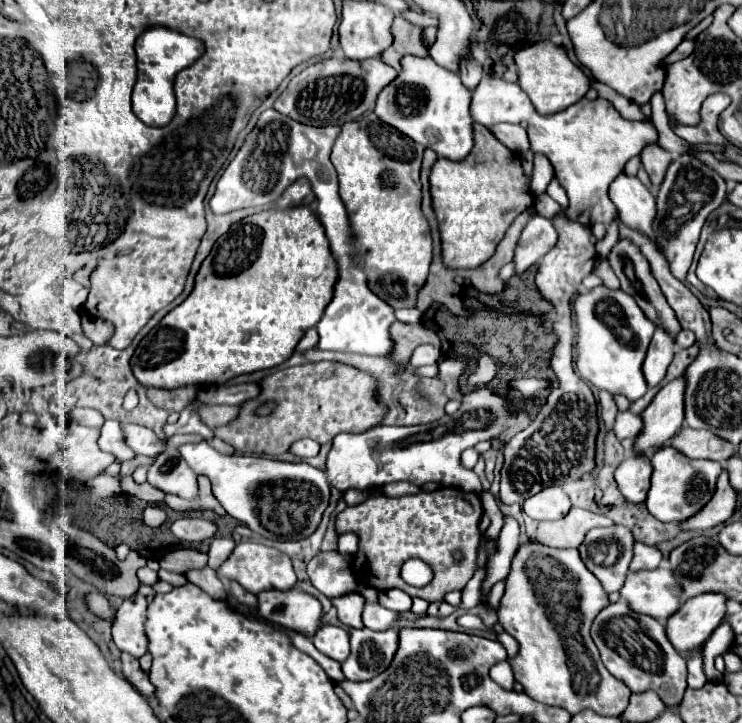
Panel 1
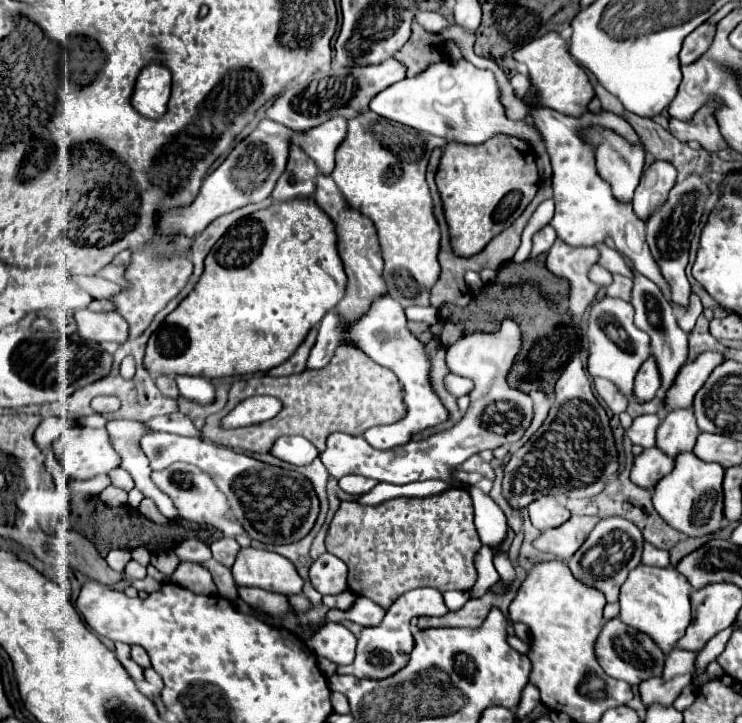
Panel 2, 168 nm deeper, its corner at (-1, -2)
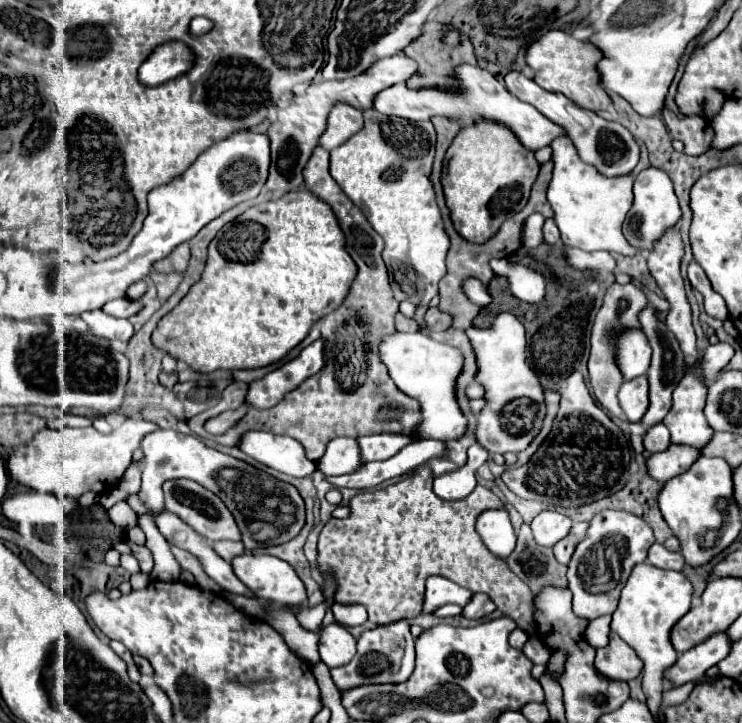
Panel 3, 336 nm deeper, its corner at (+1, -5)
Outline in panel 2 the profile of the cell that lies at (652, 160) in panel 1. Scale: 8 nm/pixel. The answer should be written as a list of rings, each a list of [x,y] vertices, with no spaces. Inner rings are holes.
[[[655,160],[641,176],[637,192],[633,196],[633,212],[641,220],[647,220],[653,212],[657,212],[657,208],[661,208],[661,204],[665,204],[669,188],[673,188],[675,180],[677,170],[673,164]]]

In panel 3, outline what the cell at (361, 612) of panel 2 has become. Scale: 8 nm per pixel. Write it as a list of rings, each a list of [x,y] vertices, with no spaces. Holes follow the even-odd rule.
[[[335,603],[331,609],[333,609],[333,615],[335,615],[335,621],[345,625],[345,627],[363,625],[367,621],[367,611],[365,611],[363,605],[341,605],[341,603]]]

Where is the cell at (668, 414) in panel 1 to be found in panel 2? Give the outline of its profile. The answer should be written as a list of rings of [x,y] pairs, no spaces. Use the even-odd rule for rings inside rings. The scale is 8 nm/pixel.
[[[707,350],[707,352],[699,354],[695,362],[685,364],[681,368],[681,372],[677,374],[675,384],[665,394],[665,398],[667,398],[665,412],[671,412],[675,408],[691,406],[693,396],[699,392],[701,384],[705,384],[705,380],[711,376],[713,368],[717,368],[723,360],[725,360],[725,356],[721,352]]]

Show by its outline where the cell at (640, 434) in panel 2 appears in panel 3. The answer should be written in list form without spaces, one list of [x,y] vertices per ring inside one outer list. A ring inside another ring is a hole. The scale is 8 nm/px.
[[[657,423],[657,425],[649,427],[649,429],[645,431],[645,435],[643,435],[643,445],[645,445],[645,449],[647,449],[649,453],[657,453],[657,451],[667,449],[667,447],[671,445],[667,427],[665,427],[663,423]]]

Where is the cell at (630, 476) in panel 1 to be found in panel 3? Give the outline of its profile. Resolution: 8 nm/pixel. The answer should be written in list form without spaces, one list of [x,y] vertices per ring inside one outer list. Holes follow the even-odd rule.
[[[671,445],[665,451],[653,453],[647,459],[647,473],[651,479],[665,483],[675,475],[681,475],[691,467],[691,463],[699,457],[697,447],[683,447],[683,445]]]

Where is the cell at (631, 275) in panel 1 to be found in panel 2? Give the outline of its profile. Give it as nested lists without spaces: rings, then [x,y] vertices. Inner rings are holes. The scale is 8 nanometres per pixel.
[[[635,272],[635,286],[633,286],[631,304],[635,308],[635,324],[637,324],[637,328],[647,332],[649,338],[651,338],[651,356],[655,358],[657,368],[659,368],[659,376],[661,376],[659,394],[663,396],[671,388],[679,368],[687,360],[687,334],[677,326],[673,308],[667,302],[667,298],[661,296],[661,290],[651,280],[647,280],[645,276],[641,276],[637,272]]]

